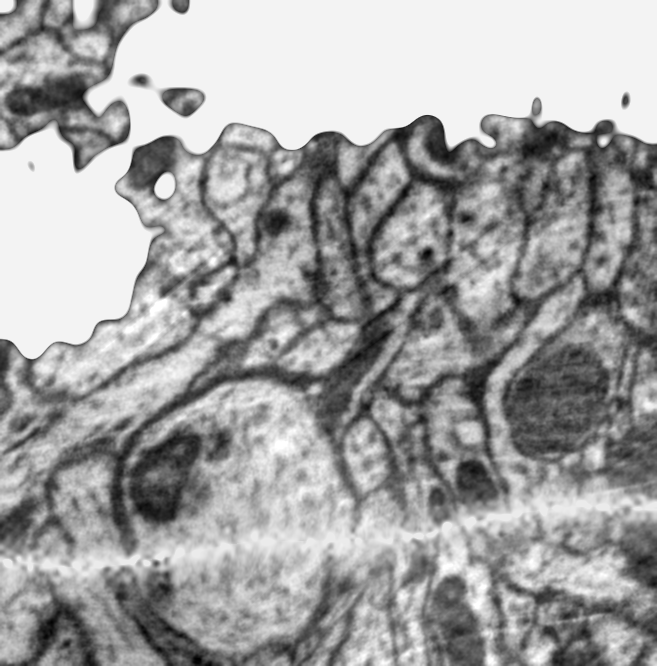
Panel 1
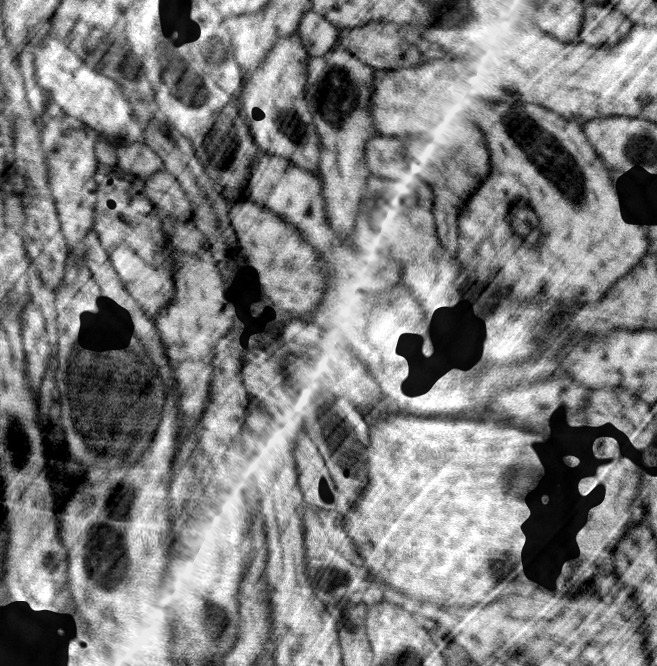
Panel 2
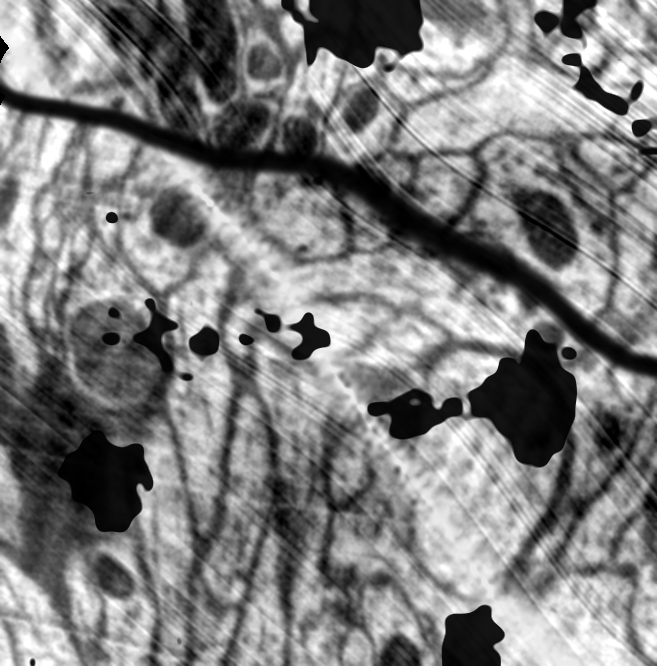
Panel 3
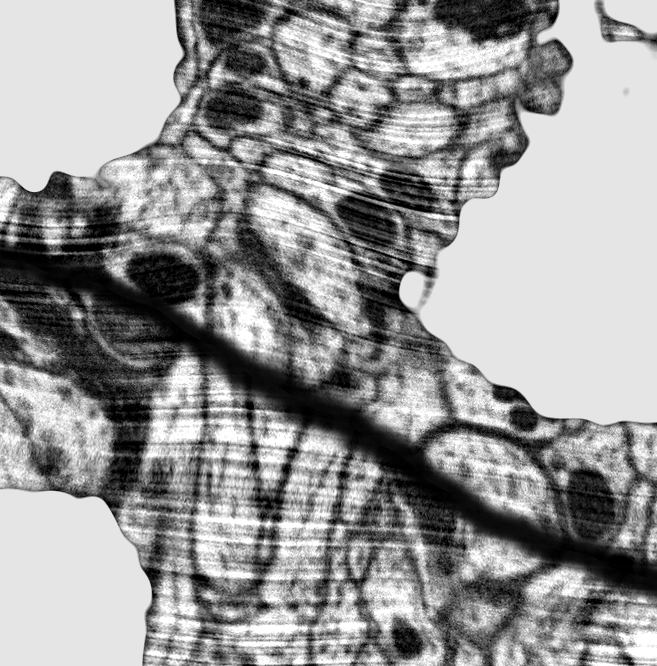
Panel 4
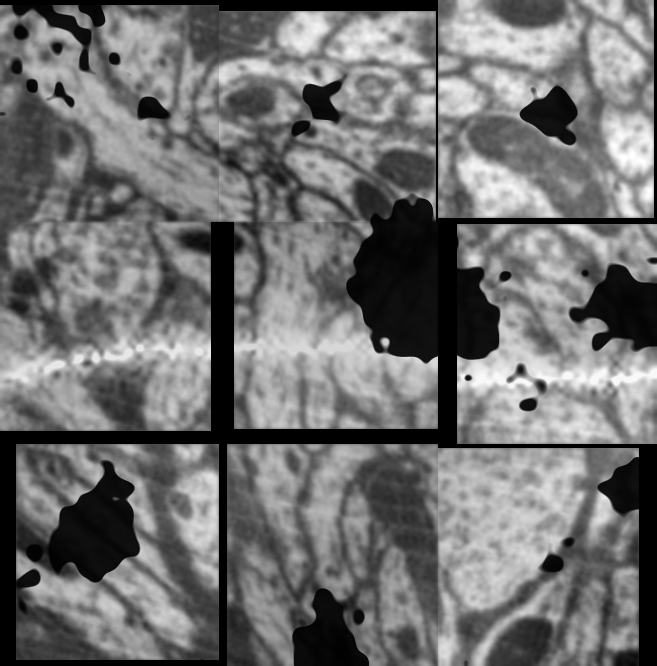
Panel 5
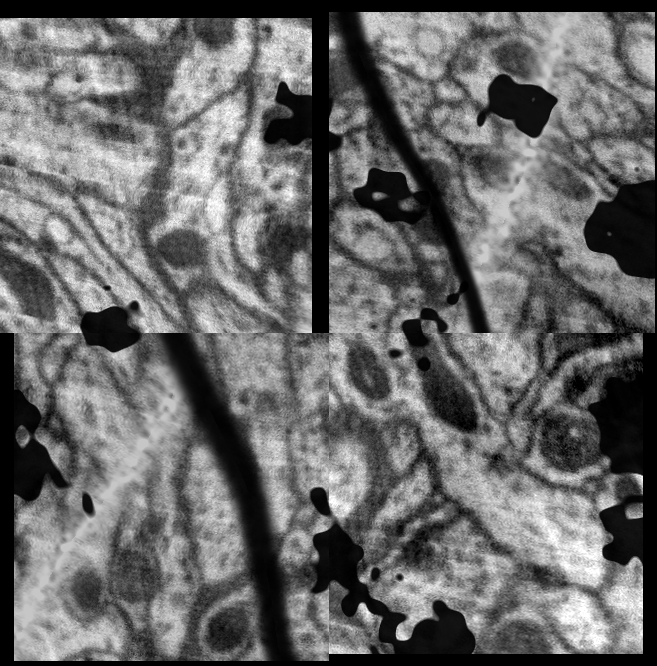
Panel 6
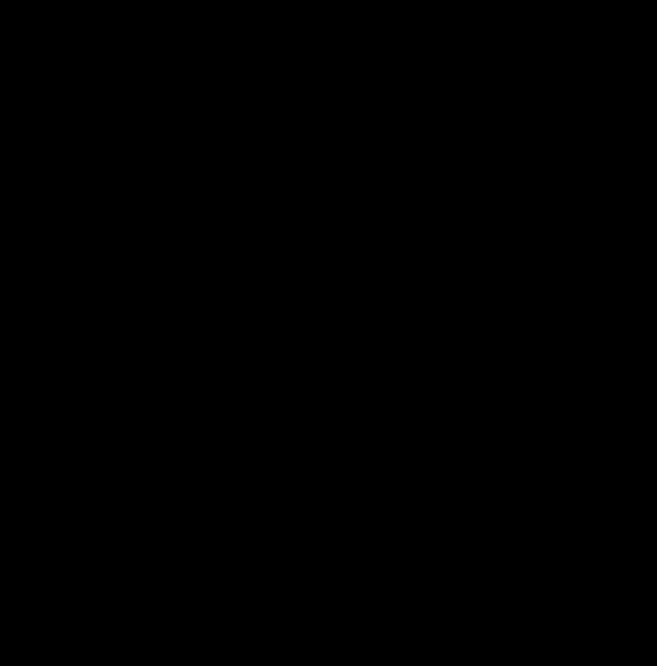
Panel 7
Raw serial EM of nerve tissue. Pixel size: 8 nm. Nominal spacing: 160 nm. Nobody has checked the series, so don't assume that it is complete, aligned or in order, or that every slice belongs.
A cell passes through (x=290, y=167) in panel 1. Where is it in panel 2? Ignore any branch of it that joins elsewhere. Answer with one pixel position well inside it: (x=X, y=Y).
(x=385, y=160)

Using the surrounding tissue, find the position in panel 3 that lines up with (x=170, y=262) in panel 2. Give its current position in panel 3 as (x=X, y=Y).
(x=173, y=229)

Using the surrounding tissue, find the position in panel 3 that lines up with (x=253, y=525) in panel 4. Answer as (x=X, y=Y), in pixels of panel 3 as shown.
(x=251, y=542)

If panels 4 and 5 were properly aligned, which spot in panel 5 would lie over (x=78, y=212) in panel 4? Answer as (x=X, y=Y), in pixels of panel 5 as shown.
(x=91, y=176)

